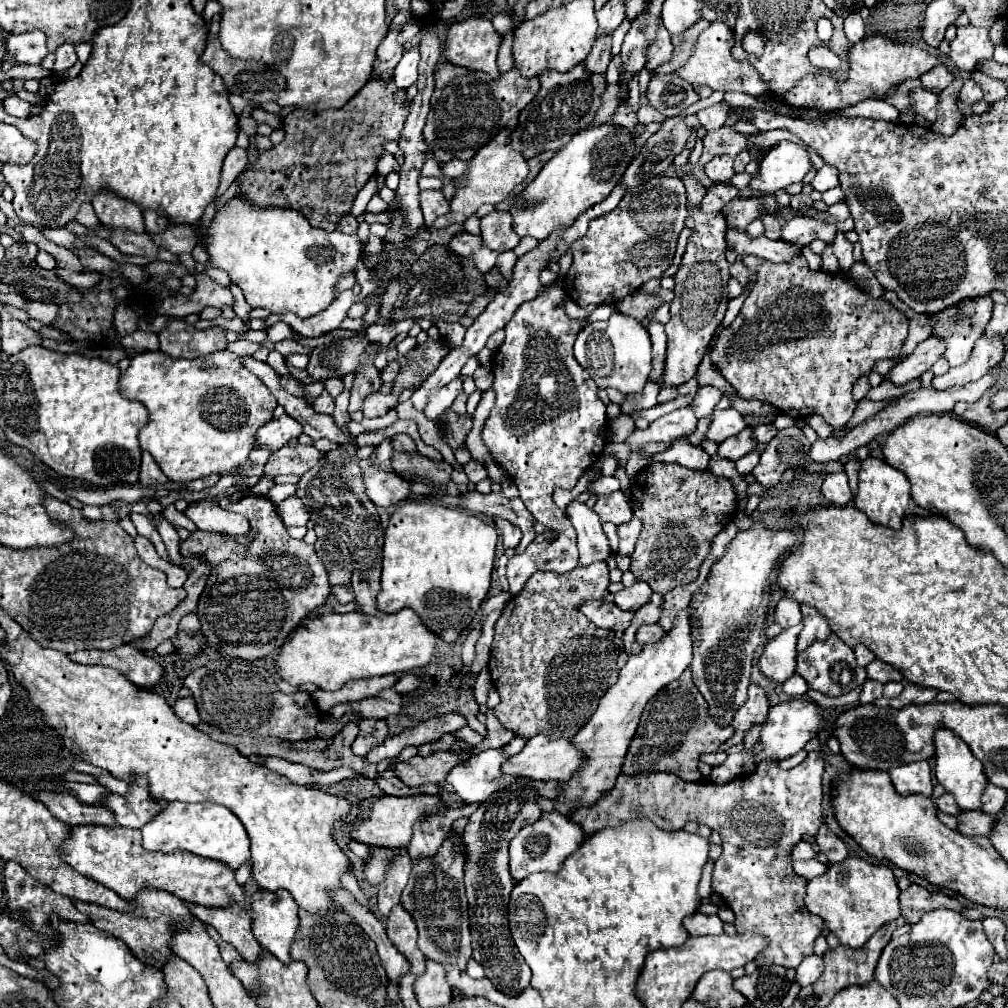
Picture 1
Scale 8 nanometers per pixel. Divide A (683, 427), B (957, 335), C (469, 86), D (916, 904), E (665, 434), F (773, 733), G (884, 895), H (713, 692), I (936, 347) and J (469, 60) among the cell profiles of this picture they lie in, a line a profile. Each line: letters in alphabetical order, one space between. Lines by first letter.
A E
B
C
D
F
G
H
I
J

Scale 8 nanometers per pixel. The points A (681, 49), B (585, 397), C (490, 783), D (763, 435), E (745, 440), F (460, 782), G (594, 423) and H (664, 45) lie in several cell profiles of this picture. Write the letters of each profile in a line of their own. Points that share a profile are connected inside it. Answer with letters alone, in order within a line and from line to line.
A
B G
C F
D
E
H

